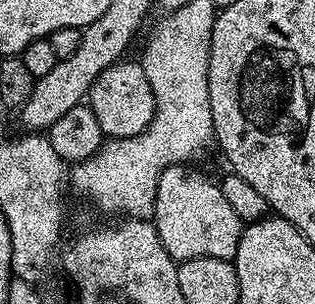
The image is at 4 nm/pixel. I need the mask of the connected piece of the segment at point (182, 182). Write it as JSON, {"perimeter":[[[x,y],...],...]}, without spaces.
{"perimeter":[[[172,164],[162,174],[162,178],[158,178],[154,223],[162,246],[177,262],[203,256],[232,260],[238,250],[242,231],[242,221],[238,218],[238,214],[234,214],[232,207],[226,203],[219,183],[215,179],[211,180],[210,177],[203,176],[200,172],[195,172],[188,164]]]}

